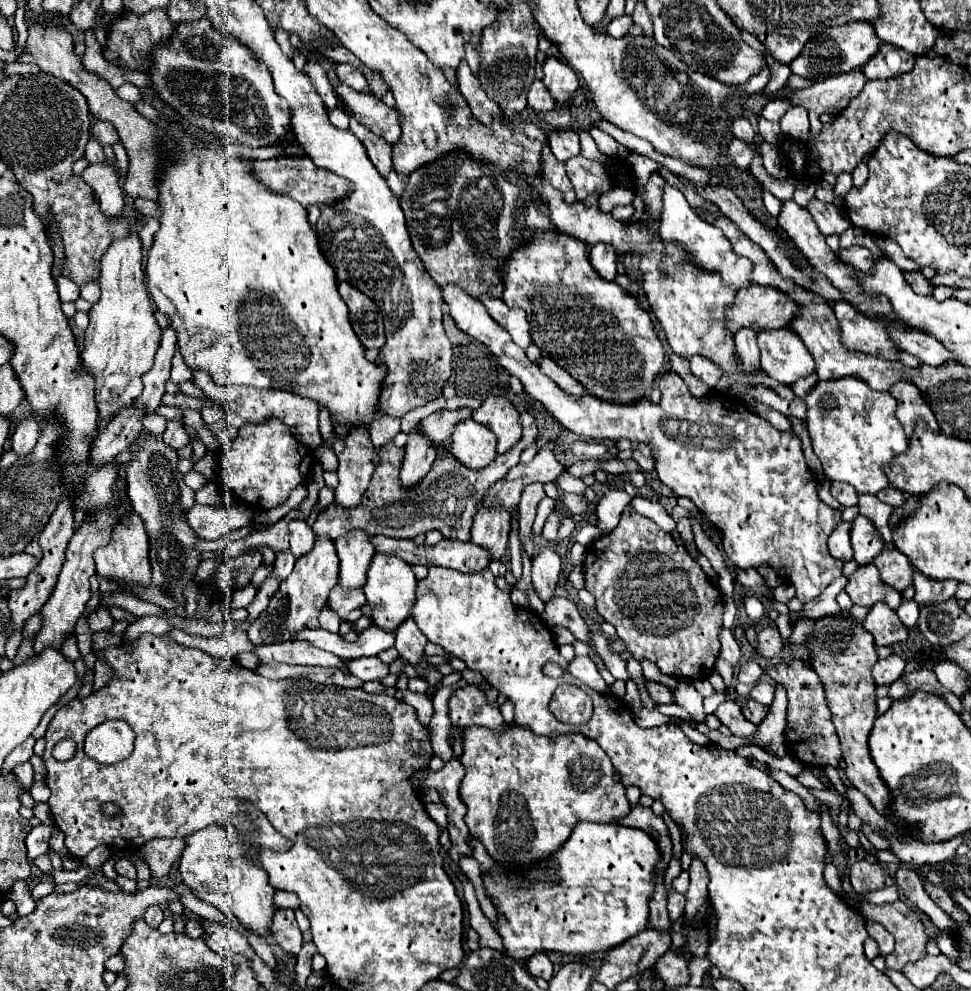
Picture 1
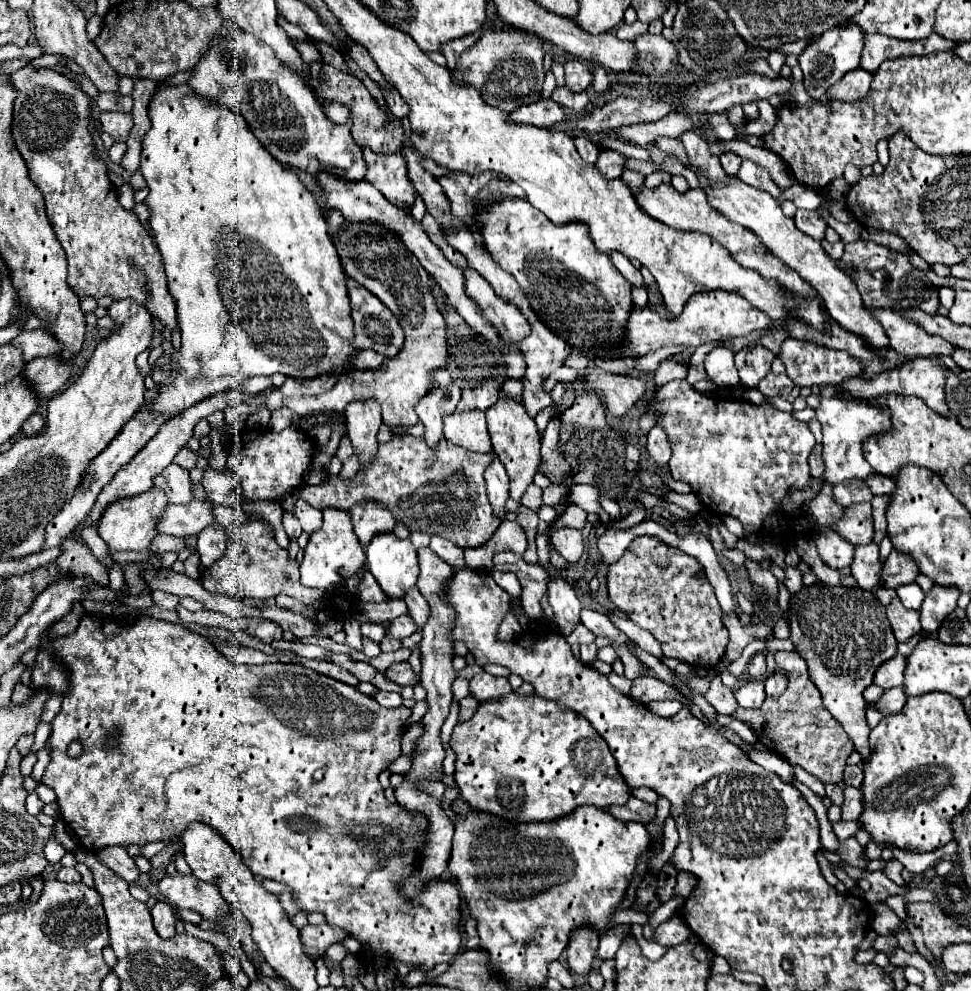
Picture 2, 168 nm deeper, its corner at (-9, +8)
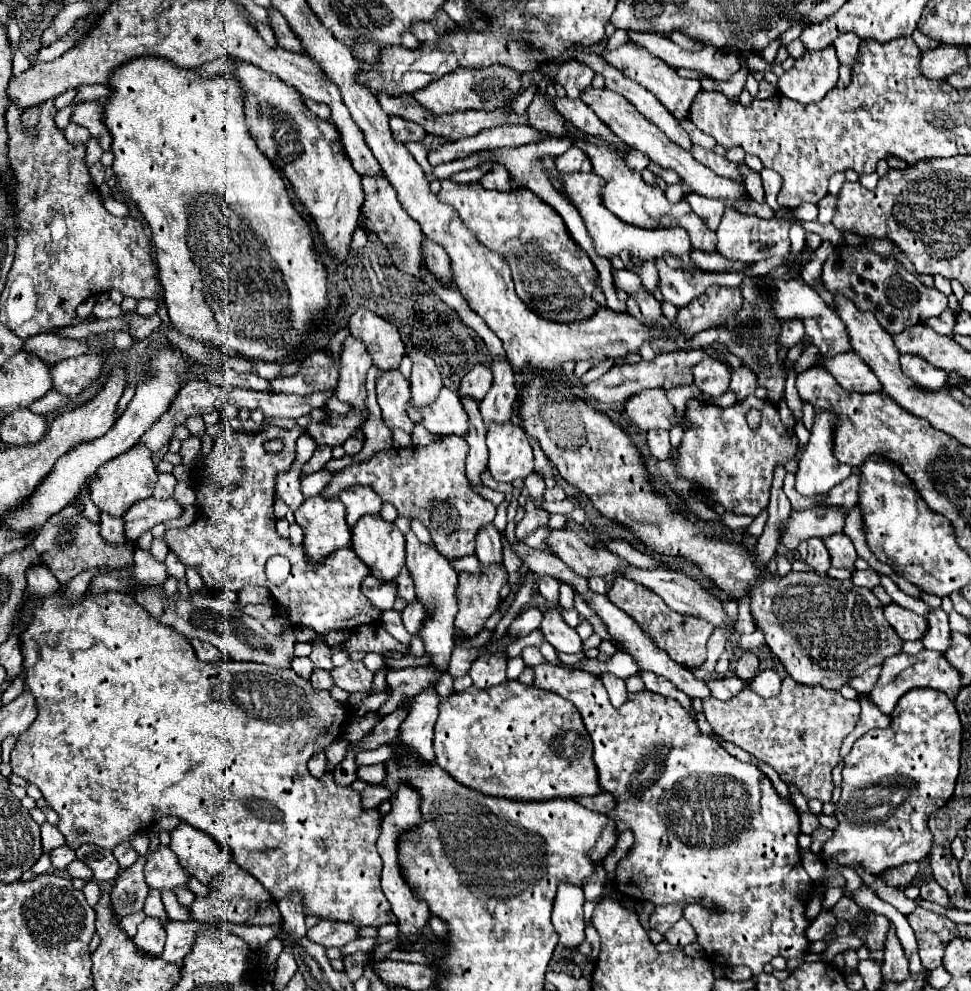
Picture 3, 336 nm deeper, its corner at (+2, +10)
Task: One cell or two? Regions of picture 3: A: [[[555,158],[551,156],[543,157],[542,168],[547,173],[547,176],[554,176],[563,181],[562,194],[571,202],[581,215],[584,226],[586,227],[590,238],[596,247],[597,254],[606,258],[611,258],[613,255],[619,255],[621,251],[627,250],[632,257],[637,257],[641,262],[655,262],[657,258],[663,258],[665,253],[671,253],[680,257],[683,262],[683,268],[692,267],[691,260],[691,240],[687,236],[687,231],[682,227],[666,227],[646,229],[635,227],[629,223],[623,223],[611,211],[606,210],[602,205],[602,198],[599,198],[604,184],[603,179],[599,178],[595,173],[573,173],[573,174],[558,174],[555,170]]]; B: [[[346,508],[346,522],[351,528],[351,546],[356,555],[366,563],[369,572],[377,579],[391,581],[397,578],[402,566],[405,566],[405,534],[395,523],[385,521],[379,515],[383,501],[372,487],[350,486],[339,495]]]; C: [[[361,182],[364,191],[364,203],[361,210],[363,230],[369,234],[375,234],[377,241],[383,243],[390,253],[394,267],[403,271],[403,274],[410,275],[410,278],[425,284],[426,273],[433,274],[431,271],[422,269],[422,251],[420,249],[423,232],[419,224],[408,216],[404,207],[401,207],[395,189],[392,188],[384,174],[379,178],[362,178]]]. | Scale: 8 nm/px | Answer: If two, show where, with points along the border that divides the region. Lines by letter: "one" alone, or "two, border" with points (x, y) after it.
A: one
B: two, border (378, 515), (366, 514), (353, 528)
C: one

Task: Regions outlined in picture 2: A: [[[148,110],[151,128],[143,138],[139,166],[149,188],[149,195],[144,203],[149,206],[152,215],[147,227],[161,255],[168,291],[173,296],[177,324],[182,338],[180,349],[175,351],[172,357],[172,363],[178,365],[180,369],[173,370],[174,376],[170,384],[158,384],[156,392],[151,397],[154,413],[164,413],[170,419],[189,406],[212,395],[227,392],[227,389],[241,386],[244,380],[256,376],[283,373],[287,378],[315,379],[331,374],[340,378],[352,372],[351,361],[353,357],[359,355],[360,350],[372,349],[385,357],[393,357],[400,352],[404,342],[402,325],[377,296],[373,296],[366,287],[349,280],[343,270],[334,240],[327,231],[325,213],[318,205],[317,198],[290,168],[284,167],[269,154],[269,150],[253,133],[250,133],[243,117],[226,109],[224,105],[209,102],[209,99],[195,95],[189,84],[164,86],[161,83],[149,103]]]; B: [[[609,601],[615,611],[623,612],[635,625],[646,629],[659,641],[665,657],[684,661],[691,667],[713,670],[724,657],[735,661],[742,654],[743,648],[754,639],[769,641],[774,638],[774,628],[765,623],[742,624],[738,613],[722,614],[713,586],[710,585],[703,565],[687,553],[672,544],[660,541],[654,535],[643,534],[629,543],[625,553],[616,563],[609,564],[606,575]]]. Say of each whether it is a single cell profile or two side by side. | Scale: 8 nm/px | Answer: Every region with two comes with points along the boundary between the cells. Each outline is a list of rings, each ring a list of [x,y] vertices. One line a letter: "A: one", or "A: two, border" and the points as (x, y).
A: two, border (349, 280), (347, 293), (350, 316), (353, 323), (352, 344), (359, 350)
B: two, border (722, 614), (722, 624), (729, 637), (724, 656)

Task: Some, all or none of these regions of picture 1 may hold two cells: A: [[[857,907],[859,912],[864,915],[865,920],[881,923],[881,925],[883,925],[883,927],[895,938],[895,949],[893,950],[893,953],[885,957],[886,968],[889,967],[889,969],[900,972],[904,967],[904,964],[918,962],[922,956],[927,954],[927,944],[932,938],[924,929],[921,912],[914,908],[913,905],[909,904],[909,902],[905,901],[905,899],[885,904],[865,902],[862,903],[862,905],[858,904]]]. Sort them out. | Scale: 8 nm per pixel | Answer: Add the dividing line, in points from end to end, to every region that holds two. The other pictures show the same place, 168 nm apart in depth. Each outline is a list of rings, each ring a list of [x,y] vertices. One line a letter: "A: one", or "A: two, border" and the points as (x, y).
A: one

